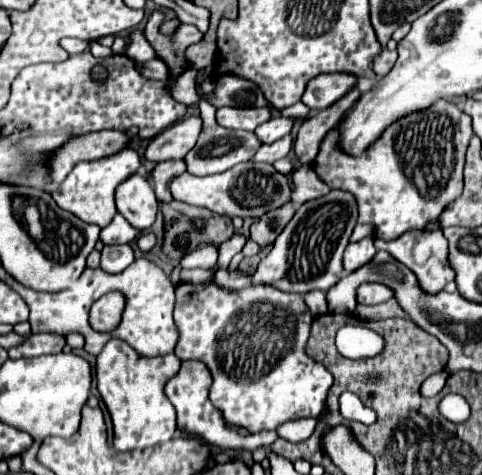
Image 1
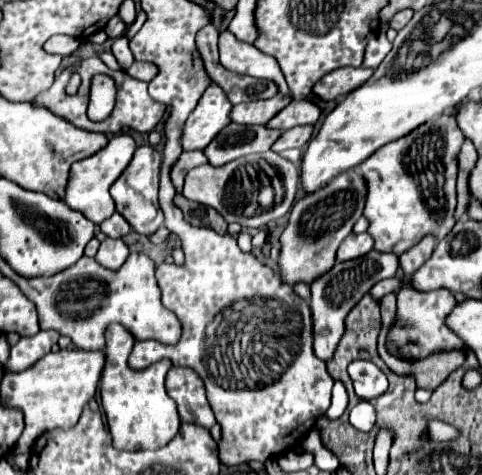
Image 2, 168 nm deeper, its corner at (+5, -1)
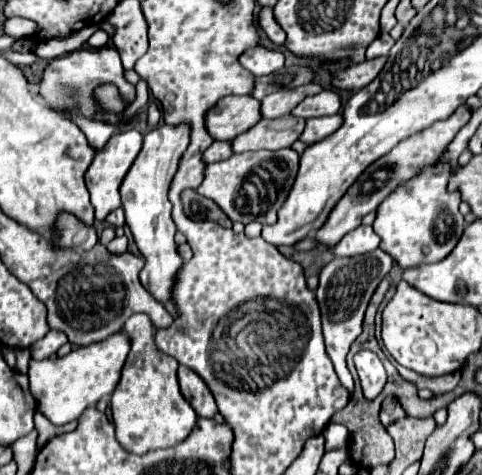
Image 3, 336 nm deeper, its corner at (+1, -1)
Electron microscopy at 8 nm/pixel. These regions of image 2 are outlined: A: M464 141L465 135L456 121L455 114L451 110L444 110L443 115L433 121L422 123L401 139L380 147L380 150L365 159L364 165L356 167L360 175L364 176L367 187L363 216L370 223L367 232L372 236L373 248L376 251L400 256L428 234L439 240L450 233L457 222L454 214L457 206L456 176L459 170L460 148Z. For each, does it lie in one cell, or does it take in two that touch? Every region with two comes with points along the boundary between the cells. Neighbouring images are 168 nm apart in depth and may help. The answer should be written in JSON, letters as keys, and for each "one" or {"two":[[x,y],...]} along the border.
{"A":"one"}

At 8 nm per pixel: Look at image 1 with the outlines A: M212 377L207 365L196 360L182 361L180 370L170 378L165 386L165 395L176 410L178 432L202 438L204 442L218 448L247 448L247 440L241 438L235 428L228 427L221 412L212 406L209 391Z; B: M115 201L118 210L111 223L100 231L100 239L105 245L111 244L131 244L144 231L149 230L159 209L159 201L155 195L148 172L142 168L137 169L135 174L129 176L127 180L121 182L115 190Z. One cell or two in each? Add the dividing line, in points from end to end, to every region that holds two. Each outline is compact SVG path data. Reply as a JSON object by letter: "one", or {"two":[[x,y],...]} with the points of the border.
{"A":"one","B":{"two":[[118,213],[130,223],[142,231]]}}

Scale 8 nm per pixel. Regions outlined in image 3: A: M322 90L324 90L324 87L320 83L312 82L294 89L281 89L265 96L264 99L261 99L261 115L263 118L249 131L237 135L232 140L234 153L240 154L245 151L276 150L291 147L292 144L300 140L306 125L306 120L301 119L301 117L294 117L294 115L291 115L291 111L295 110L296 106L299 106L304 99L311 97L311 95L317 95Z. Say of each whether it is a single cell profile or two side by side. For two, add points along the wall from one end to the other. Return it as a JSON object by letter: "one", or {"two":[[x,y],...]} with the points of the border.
{"A":{"two":[[290,114],[276,117],[263,118]]}}

